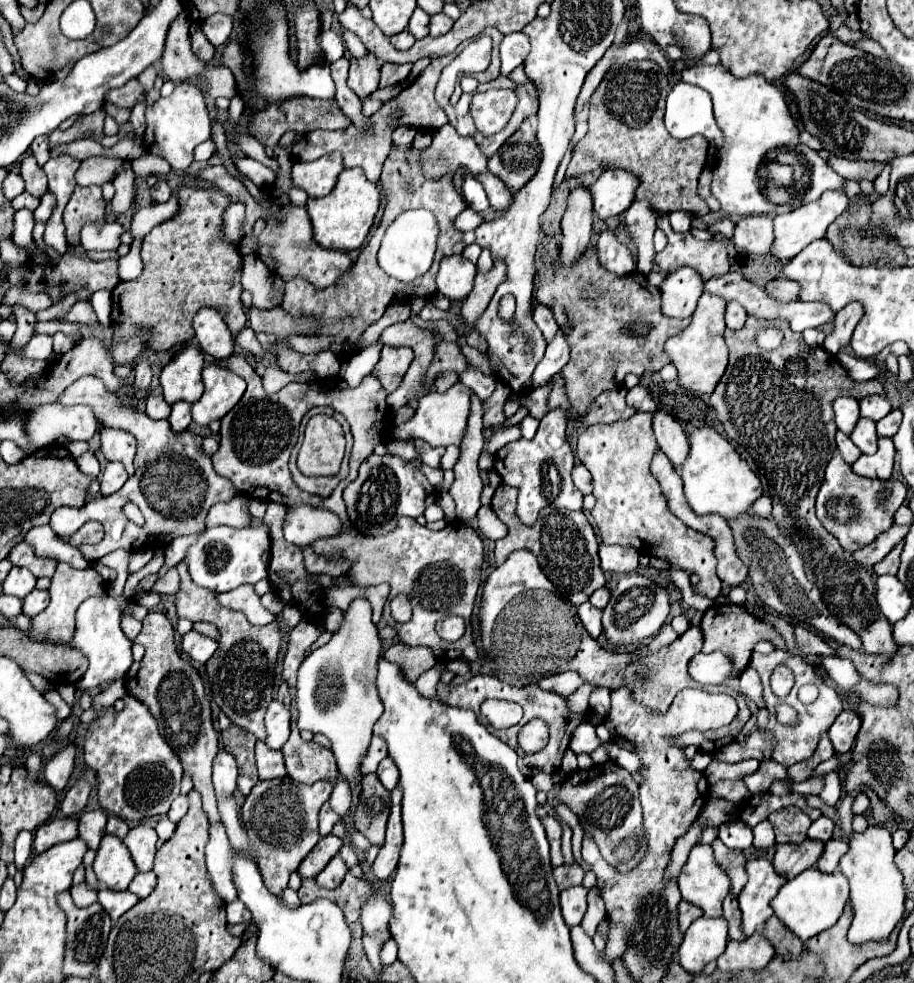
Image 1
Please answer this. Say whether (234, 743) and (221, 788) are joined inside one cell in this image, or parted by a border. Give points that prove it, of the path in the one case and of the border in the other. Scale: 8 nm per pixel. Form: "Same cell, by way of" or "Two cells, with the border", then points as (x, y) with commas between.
Two cells, with the border (221, 747), (224, 747), (227, 751), (229, 751), (229, 753), (232, 753), (233, 757), (235, 757), (236, 759), (236, 764), (238, 767), (237, 790)

